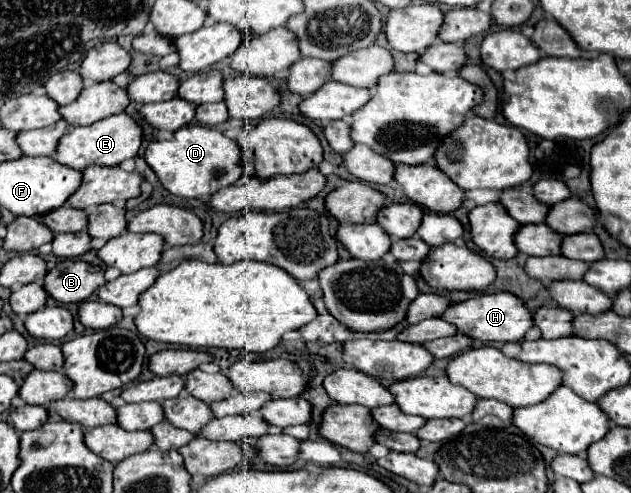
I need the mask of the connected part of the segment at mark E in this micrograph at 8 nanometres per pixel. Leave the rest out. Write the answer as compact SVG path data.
M119 113L119 115L111 115L107 119L101 119L93 125L85 125L85 127L73 127L67 135L61 137L59 145L57 145L57 161L83 171L89 165L119 165L125 159L133 159L137 157L137 151L141 147L143 141L143 129L139 127L139 123L129 117L127 113Z

